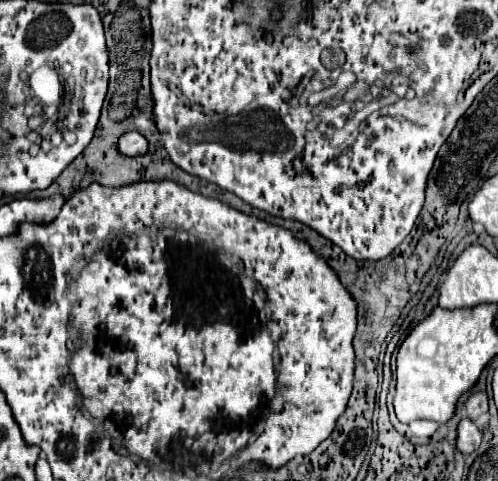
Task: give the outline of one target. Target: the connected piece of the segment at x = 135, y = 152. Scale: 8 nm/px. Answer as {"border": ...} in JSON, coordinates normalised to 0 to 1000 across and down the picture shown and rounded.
{"border":[[[257,274],[257,279],[241,283],[237,312],[249,324],[285,324],[297,312],[297,295],[281,274]]]}

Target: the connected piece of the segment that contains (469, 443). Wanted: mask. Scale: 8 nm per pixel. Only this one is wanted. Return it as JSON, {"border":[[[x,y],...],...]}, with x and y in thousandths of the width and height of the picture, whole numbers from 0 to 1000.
{"border":[[[928,869],[920,881],[920,936],[928,944],[944,944],[952,940],[968,919],[968,894],[944,873],[944,869]]]}

